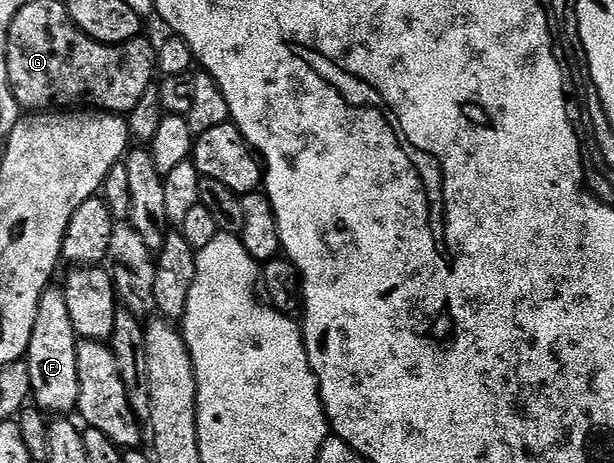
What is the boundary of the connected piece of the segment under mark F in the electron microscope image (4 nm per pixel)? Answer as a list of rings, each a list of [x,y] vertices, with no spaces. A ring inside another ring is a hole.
[[[49,286],[40,296],[38,318],[34,318],[34,334],[30,334],[28,369],[30,370],[31,399],[35,407],[45,414],[64,418],[77,411],[78,386],[78,337],[74,322],[70,322],[70,310],[66,306],[63,287]]]

